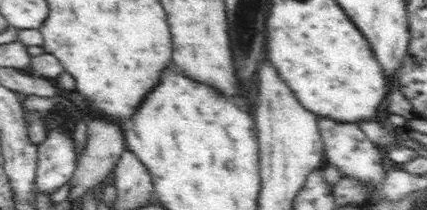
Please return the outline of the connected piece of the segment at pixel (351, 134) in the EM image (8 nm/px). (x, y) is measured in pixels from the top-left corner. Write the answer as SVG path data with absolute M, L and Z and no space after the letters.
M317 117L320 135L324 146L324 162L327 166L338 167L344 176L354 176L368 184L372 184L374 189L379 188L379 183L386 173L386 167L382 165L384 153L355 125L342 124L327 117Z

